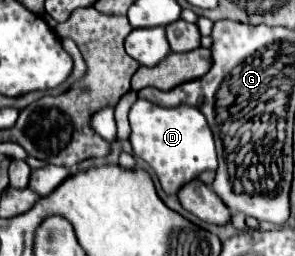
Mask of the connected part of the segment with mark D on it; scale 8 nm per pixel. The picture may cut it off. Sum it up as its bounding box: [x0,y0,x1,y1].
[130,99,218,195]

